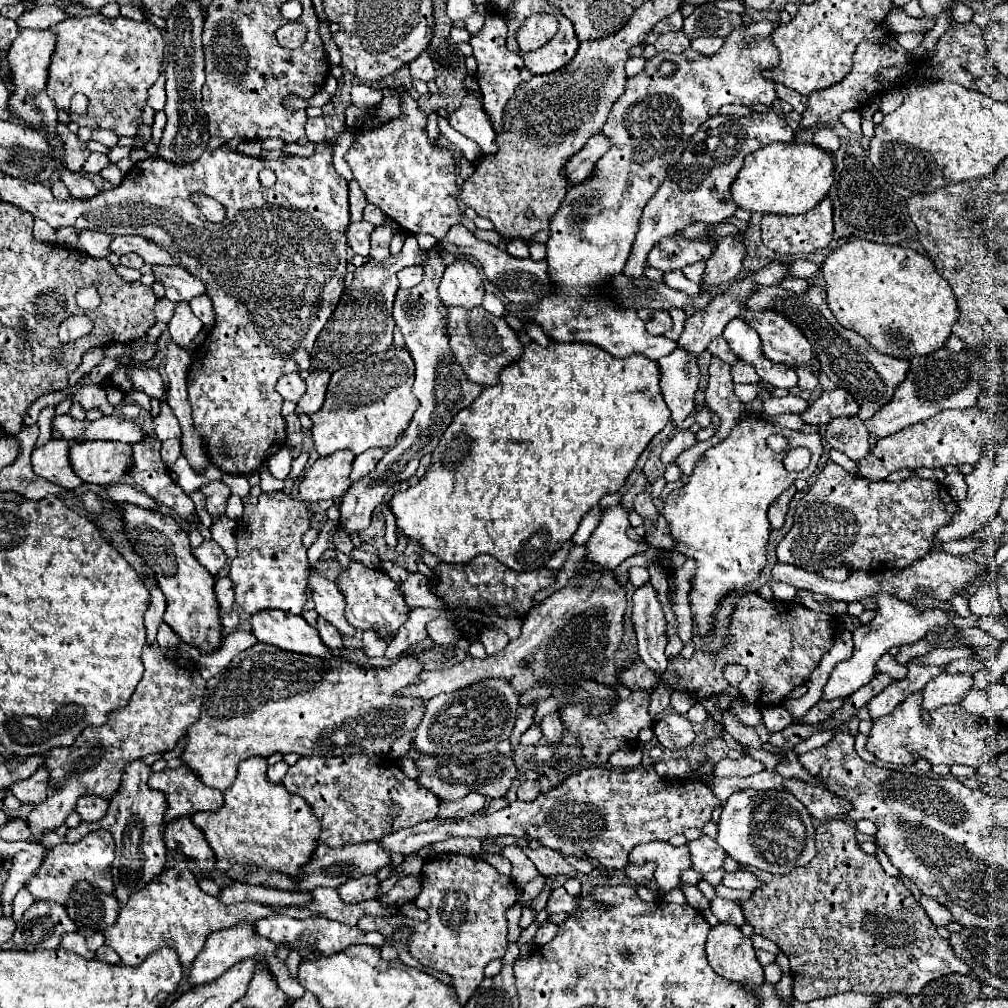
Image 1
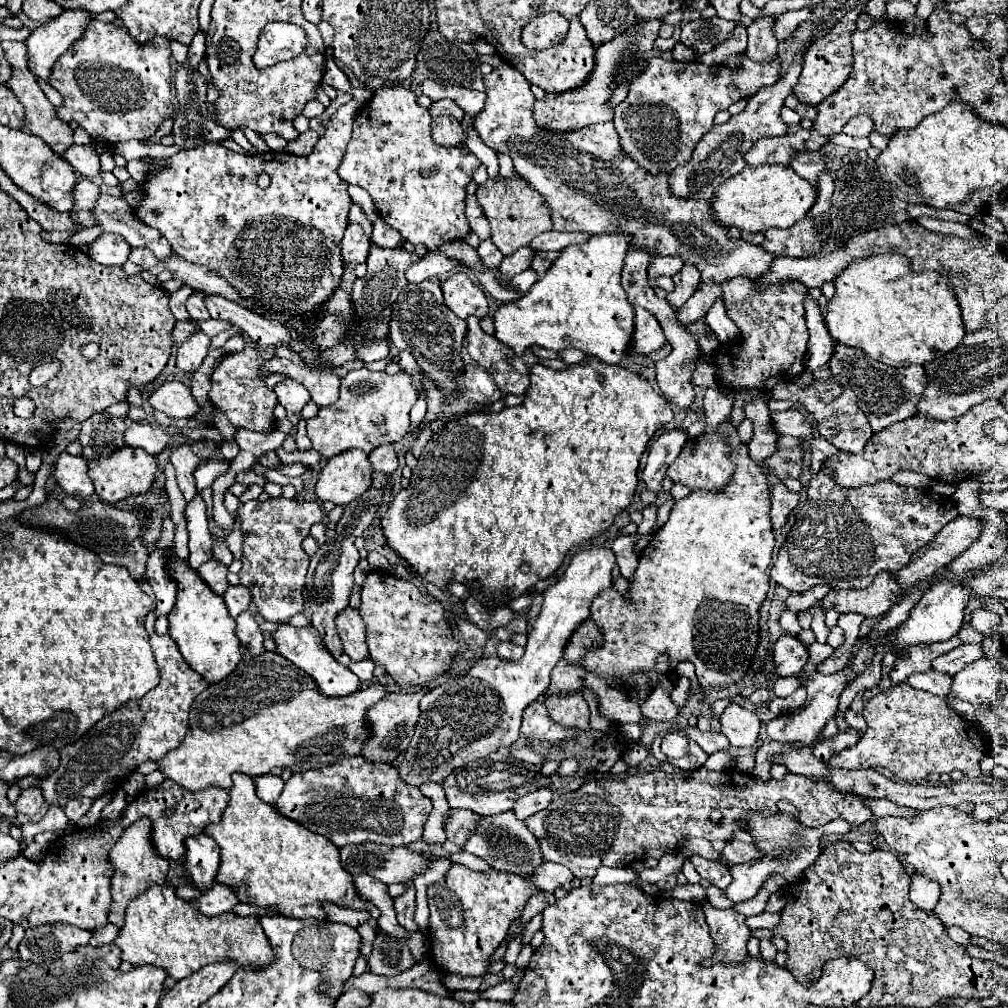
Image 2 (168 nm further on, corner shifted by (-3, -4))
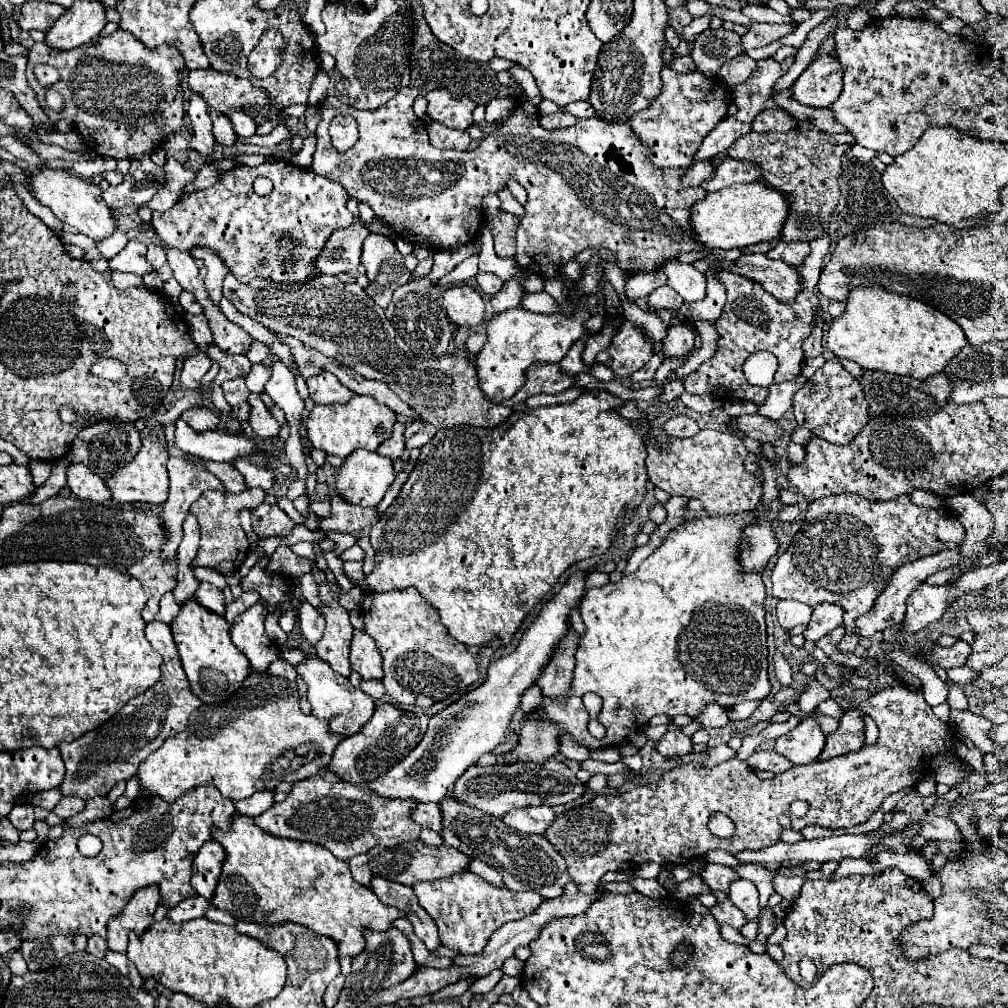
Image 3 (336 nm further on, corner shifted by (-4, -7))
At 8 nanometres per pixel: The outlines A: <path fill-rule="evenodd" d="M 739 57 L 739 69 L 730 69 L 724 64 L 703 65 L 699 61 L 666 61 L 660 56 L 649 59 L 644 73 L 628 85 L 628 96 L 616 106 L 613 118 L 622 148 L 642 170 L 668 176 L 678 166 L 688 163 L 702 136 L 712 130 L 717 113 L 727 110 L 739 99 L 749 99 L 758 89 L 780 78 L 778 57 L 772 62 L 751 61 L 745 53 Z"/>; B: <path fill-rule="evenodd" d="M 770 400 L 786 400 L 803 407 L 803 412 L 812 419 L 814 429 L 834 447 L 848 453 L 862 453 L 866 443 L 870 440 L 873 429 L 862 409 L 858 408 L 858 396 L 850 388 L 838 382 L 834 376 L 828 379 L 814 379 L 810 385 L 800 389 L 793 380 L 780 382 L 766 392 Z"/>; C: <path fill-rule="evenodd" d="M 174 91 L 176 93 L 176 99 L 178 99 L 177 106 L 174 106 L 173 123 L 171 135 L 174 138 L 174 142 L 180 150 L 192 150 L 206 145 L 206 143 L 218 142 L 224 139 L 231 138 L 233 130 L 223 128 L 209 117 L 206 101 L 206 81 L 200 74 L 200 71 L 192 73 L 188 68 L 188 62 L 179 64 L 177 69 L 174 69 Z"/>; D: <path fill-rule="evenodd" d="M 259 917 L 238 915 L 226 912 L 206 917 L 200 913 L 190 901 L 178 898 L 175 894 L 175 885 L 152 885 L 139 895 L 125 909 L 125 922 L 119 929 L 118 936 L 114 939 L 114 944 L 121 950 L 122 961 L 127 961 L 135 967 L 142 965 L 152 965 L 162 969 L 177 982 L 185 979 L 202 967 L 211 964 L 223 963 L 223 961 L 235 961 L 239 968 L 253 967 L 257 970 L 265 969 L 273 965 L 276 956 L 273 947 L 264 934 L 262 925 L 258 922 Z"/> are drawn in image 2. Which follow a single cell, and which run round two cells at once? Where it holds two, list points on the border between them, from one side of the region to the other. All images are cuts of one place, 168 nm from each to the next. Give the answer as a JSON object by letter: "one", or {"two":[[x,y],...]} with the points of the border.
{"A":"one","B":"one","C":"one","D":"one"}

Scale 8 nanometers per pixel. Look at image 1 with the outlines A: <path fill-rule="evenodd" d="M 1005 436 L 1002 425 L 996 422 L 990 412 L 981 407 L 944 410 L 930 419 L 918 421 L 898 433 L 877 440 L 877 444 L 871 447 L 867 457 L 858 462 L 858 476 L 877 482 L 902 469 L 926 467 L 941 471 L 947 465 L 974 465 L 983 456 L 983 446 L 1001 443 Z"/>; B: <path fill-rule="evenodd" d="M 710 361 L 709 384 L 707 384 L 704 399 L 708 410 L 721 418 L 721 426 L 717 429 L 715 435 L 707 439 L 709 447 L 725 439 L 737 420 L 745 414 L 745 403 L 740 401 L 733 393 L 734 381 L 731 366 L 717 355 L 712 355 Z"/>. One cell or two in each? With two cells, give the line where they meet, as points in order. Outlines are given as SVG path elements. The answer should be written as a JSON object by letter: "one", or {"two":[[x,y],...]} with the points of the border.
{"A":"one","B":"one"}

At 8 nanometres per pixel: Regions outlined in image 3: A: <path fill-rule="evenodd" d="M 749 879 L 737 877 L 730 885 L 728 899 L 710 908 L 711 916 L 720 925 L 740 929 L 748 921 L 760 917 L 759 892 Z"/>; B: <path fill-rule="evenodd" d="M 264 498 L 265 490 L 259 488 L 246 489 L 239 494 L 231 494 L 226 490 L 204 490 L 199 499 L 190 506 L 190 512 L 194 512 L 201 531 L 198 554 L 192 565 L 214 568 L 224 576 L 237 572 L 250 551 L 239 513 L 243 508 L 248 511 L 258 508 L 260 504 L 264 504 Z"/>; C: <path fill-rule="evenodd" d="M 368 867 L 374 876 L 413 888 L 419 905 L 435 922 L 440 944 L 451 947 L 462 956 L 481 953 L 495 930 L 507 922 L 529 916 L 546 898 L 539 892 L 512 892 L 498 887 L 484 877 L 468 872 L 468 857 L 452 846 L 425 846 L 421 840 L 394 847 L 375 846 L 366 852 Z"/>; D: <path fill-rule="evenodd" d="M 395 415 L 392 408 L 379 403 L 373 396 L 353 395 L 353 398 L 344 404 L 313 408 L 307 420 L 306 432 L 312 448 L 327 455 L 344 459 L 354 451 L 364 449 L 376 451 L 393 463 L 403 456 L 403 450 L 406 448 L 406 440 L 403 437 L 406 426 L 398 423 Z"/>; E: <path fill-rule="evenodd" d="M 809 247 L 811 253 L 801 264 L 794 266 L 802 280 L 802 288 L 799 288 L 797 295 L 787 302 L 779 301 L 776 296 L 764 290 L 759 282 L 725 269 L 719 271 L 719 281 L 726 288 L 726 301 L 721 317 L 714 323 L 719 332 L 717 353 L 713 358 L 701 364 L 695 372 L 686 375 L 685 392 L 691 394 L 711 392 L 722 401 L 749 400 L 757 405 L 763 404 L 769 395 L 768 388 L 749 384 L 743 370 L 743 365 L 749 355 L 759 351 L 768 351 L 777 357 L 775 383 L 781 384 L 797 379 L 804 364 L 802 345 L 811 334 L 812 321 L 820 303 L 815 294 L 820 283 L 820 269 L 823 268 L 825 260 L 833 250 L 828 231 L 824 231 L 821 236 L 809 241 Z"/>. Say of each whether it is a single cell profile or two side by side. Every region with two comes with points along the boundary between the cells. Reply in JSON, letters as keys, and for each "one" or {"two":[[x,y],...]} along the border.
{"A":{"two":[[728,899],[742,911],[747,921]]},"B":"one","C":{"two":[[467,871],[459,871],[439,879],[421,880],[411,886]]},"D":{"two":[[397,422],[393,427],[391,435],[376,450]]},"E":"one"}

